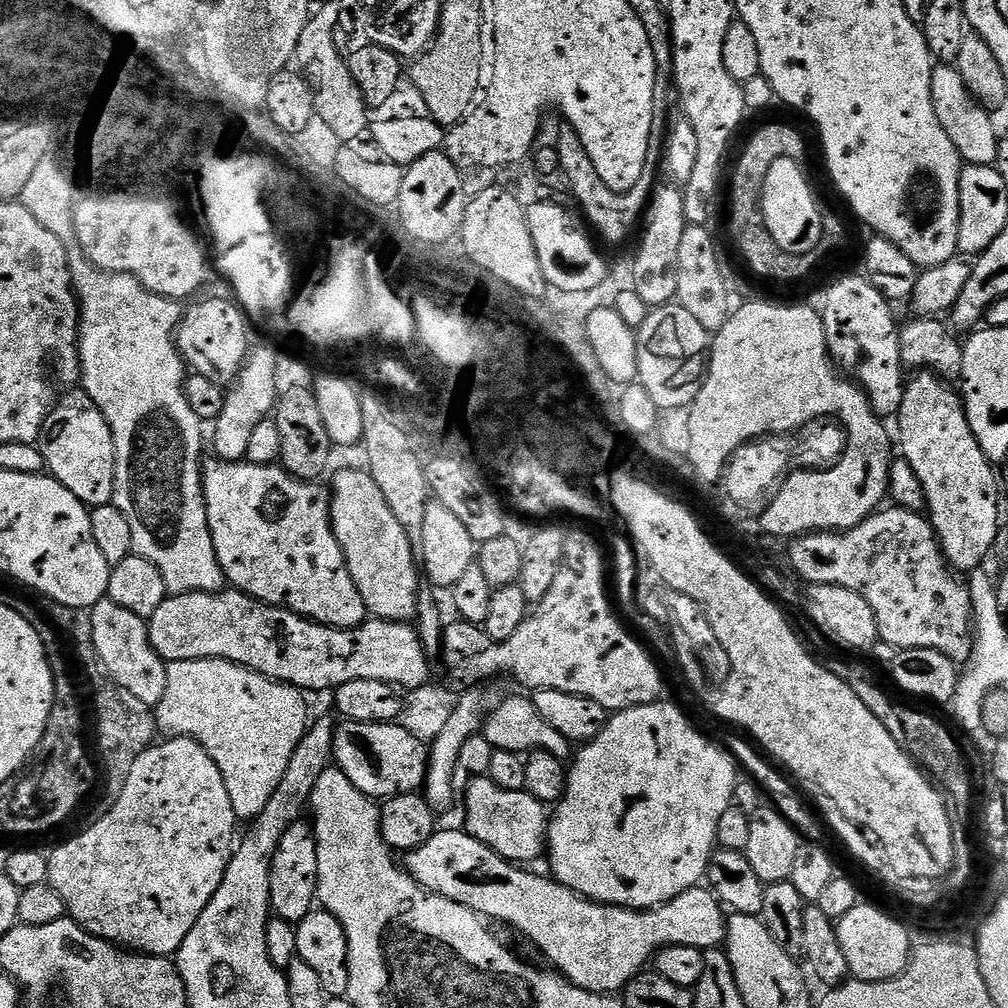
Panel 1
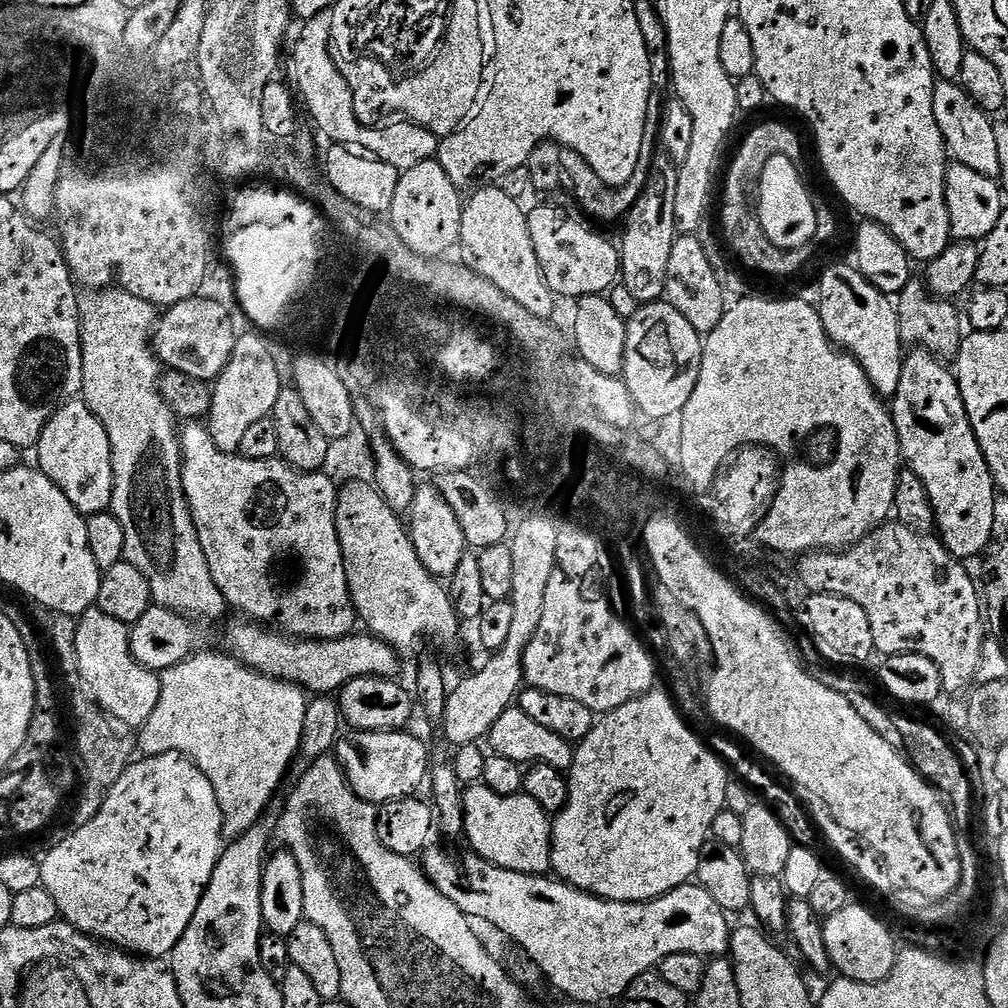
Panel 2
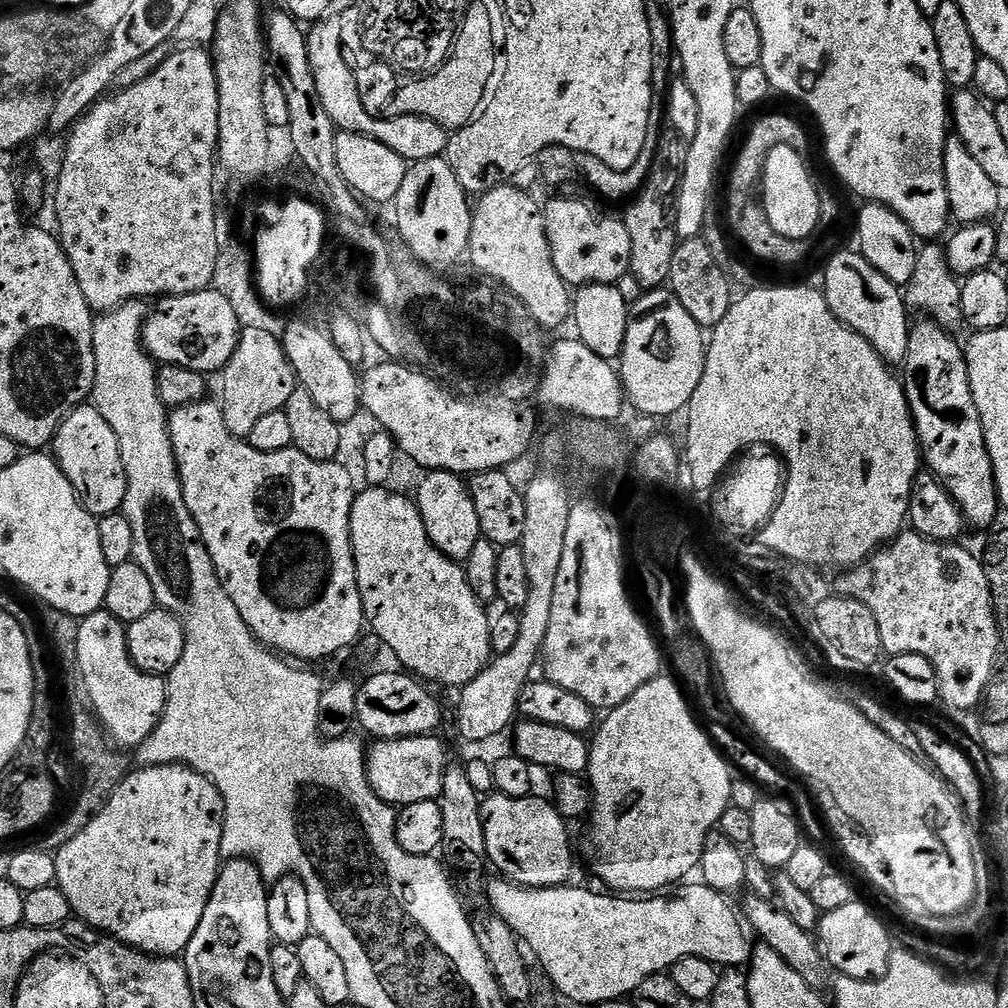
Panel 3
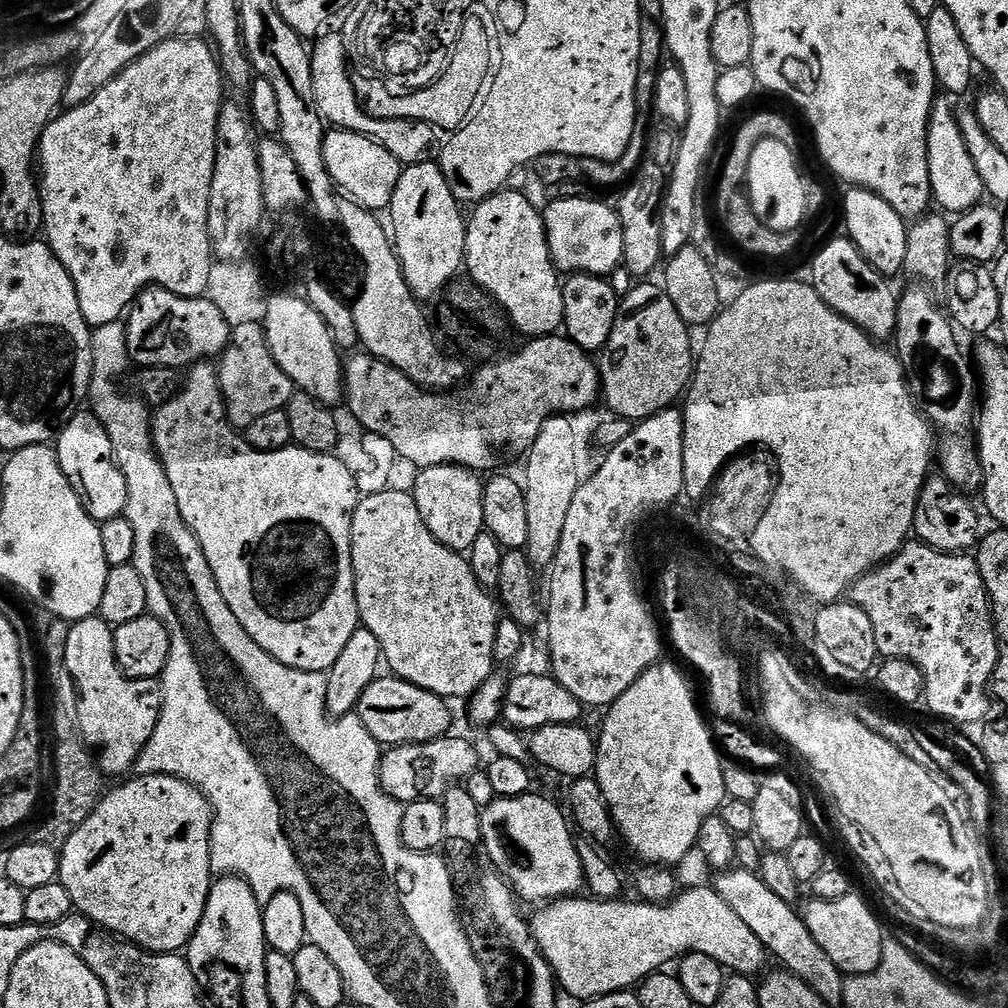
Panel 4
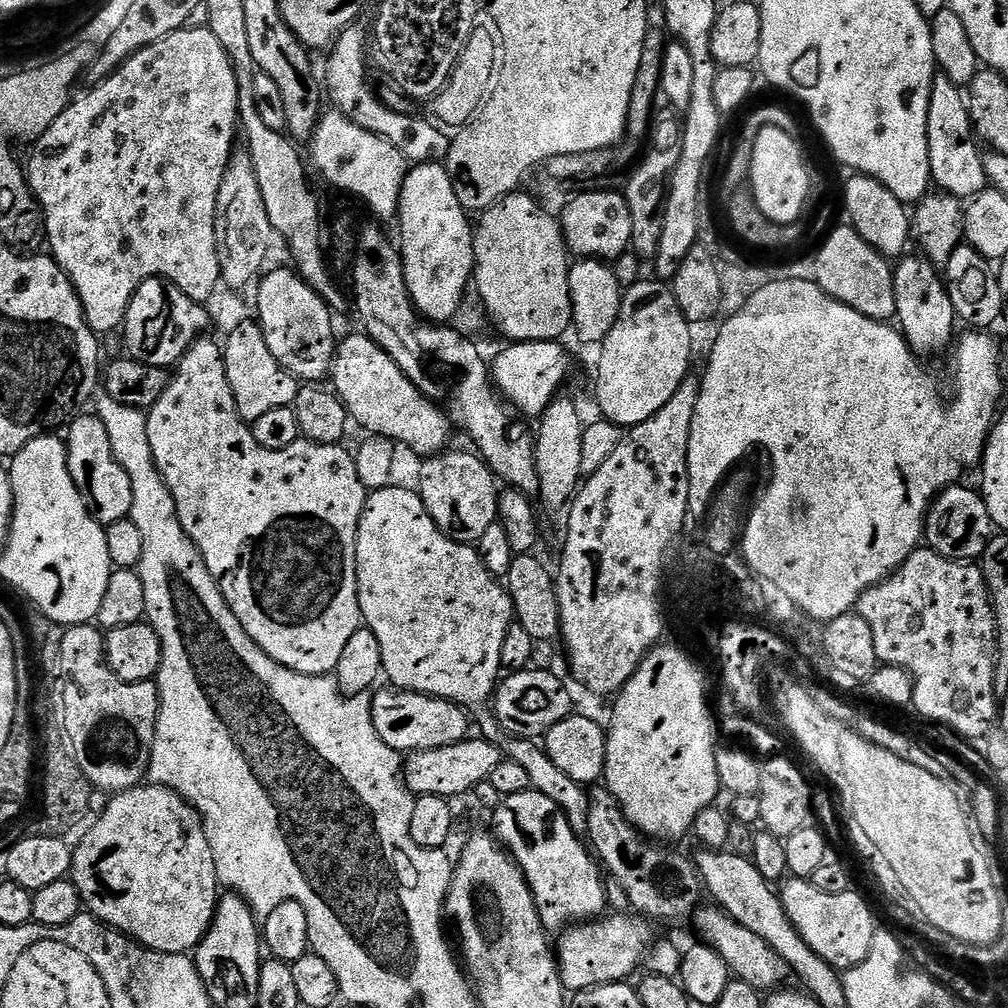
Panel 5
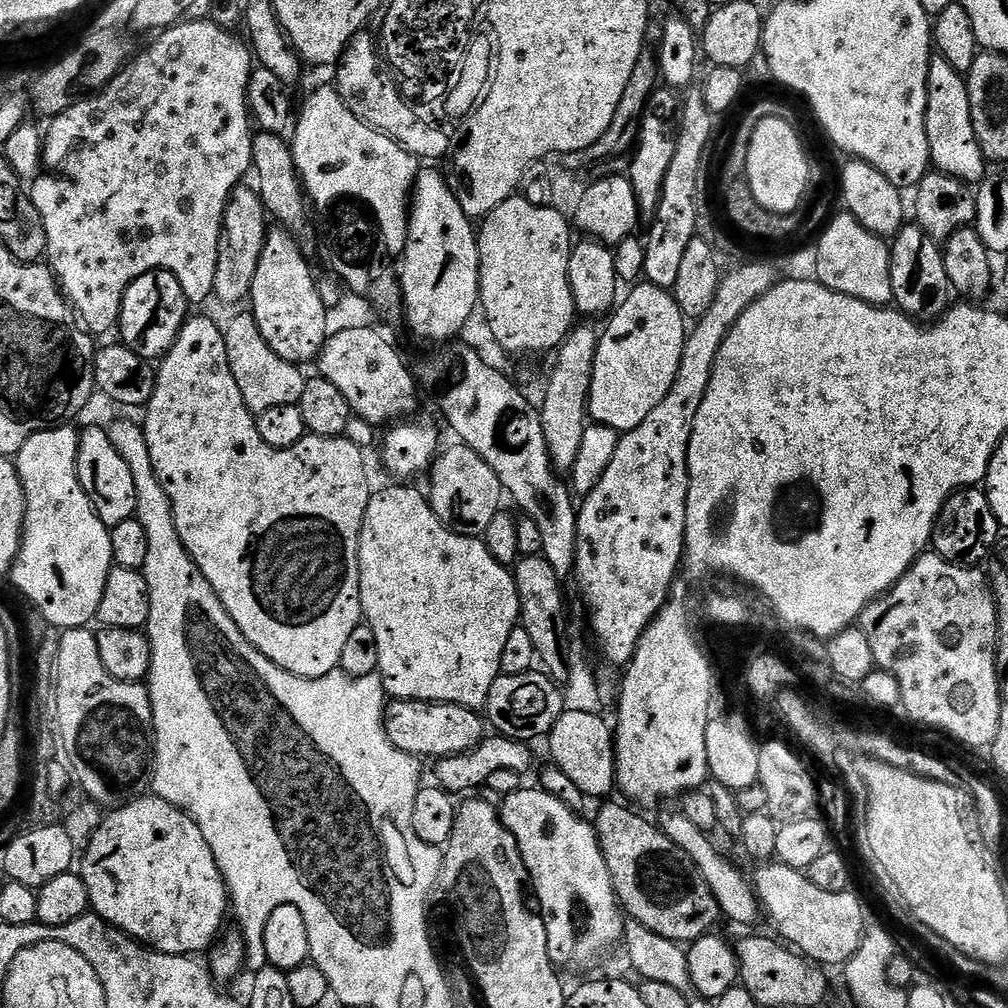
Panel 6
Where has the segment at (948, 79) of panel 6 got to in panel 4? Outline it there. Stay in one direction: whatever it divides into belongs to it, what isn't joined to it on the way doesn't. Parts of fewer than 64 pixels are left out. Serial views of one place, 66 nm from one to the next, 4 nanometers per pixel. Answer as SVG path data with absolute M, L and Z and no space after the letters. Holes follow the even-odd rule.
M943 98L932 105L932 117L928 119L928 165L930 182L935 203L945 208L943 211L963 214L969 212L985 199L986 193L982 178L978 178L978 169L974 167L974 158L964 145L964 135L960 129L957 113Z

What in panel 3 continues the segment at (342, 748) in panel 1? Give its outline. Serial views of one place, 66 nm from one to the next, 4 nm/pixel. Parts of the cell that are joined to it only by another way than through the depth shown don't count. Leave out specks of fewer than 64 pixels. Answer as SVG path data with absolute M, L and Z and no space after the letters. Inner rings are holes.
M439 735L411 736L401 740L376 740L367 749L368 782L387 804L403 806L414 802L437 801L443 790L443 776L450 756Z

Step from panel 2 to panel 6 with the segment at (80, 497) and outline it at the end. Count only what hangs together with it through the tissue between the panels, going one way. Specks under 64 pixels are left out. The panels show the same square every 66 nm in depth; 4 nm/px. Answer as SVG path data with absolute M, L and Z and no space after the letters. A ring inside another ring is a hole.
M107 427L88 428L80 432L80 445L76 451L76 473L82 490L86 490L86 498L90 498L92 509L103 524L111 526L135 517L134 474L130 474L130 466L126 466L122 454L114 450L114 442L110 442Z

